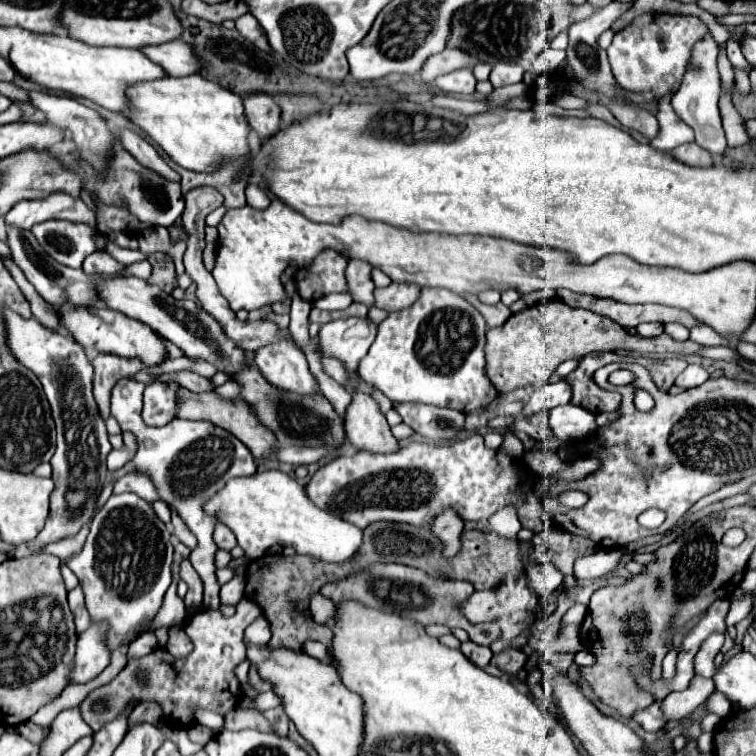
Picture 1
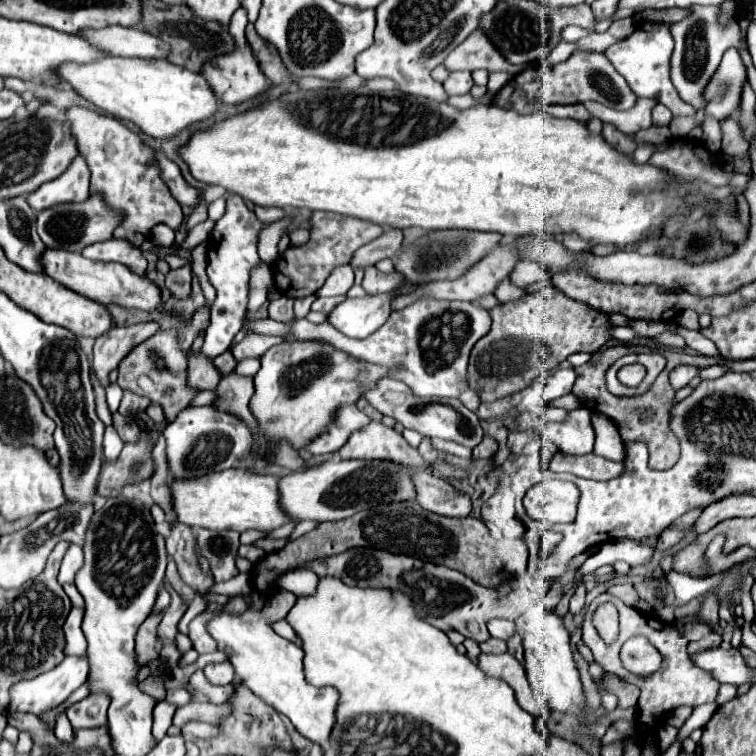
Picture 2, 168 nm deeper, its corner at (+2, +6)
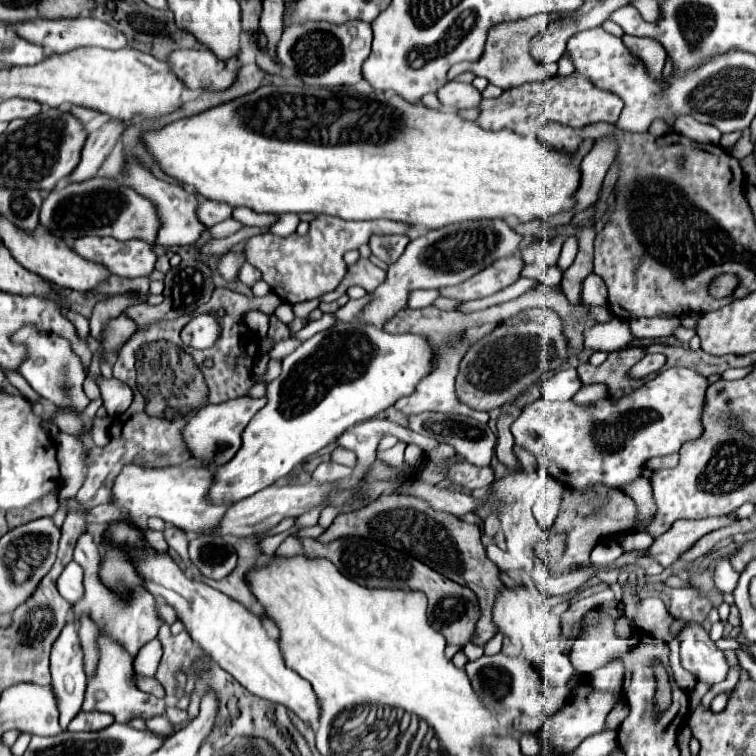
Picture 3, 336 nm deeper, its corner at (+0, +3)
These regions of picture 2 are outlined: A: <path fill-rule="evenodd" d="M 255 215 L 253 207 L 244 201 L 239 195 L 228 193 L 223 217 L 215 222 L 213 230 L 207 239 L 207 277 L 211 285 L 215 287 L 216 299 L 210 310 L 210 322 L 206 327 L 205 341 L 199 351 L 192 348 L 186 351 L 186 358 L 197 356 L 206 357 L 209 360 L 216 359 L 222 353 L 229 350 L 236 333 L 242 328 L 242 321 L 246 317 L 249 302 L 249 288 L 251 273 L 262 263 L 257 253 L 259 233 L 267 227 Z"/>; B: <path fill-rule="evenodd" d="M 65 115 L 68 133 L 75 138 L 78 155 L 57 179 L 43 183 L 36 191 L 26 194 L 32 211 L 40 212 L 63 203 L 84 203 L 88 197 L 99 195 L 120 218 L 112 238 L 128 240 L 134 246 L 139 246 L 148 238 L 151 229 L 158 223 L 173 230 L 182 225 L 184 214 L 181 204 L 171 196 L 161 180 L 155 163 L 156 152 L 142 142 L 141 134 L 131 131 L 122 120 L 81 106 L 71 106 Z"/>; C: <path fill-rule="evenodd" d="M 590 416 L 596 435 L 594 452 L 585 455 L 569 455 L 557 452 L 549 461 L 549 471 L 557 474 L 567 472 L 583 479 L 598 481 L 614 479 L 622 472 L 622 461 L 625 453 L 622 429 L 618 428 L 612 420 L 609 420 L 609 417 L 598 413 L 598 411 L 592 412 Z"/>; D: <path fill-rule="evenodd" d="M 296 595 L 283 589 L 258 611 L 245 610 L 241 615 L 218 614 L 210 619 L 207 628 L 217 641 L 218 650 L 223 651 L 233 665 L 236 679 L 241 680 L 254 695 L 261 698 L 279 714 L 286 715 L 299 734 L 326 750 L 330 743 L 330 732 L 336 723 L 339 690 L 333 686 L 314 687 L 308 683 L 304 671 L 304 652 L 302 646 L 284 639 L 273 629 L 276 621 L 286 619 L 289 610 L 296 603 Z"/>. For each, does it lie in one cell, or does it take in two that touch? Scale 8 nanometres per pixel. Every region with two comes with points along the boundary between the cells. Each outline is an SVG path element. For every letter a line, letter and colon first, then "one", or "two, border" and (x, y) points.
A: one
B: two, border (78, 155), (87, 165), (90, 195)
C: two, border (593, 454), (607, 458), (621, 462)
D: one

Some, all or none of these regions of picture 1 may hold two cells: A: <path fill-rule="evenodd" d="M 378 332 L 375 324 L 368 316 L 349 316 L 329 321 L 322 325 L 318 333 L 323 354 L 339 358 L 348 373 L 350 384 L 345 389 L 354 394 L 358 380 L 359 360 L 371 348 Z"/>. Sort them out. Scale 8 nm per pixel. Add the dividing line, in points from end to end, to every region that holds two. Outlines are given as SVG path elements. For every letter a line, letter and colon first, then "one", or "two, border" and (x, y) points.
A: one

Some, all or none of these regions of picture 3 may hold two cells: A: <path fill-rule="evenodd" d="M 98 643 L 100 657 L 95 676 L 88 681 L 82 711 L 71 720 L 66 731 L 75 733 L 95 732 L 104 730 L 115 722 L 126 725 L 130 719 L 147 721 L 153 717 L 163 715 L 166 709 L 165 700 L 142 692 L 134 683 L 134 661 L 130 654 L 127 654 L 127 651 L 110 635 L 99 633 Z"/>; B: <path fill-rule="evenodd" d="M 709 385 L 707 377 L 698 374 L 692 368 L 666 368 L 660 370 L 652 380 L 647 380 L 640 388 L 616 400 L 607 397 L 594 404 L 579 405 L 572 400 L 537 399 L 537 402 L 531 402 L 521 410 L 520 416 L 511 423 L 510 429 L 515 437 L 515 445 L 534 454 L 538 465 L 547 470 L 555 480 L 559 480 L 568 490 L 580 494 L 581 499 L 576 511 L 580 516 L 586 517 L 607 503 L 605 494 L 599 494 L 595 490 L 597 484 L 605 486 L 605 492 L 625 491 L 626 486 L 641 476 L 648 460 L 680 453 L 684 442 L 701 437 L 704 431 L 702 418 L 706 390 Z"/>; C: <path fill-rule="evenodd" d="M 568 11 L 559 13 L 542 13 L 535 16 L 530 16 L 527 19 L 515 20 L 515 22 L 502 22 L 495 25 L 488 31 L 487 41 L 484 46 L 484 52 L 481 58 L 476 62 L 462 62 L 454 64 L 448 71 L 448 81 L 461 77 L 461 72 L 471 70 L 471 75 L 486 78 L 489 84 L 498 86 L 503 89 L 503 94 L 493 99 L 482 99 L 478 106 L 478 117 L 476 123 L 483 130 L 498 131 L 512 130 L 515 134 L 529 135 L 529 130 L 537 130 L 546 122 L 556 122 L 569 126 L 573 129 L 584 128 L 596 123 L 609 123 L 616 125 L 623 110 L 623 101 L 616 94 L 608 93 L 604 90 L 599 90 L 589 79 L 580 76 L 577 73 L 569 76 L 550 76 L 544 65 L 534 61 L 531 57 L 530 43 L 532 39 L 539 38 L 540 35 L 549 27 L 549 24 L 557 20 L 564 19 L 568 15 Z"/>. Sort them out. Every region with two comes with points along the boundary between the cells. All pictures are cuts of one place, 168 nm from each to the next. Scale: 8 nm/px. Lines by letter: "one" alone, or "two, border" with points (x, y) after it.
A: two, border (82, 711), (105, 711), (116, 721)
B: one
C: two, border (552, 76), (544, 81), (523, 83), (503, 91)

